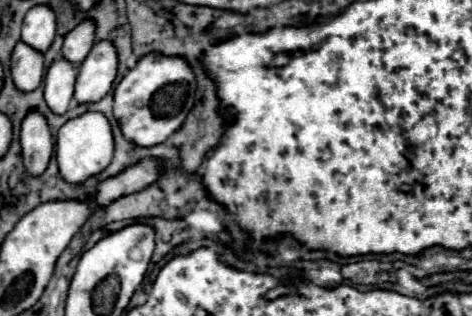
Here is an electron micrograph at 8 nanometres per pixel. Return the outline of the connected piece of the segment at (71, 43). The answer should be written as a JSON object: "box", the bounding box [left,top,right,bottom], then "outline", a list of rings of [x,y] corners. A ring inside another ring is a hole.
{"box":[63,20,97,64],"outline":[[[83,20],[79,22],[67,36],[65,36],[65,44],[63,44],[63,56],[73,62],[73,64],[81,64],[91,46],[95,44],[95,28],[97,24],[93,20]]]}

